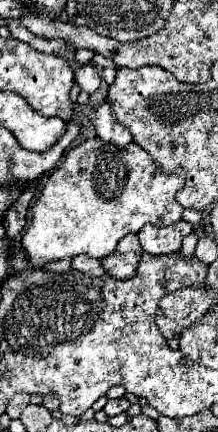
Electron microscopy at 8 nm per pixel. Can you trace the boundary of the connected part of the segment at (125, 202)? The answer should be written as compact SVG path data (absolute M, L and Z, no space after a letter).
M98 137L86 139L82 145L70 149L68 155L64 157L64 161L50 173L50 177L48 177L48 181L46 181L46 185L44 185L40 197L36 199L36 203L34 203L34 207L32 207L32 223L30 223L28 231L22 235L22 241L20 241L20 249L22 249L24 255L26 255L28 269L44 269L46 263L58 261L58 259L62 259L62 257L76 257L76 255L88 255L88 257L100 261L100 259L104 259L104 257L108 257L108 255L112 255L112 253L116 251L116 245L118 245L118 241L120 241L122 237L126 237L128 233L138 233L146 223L152 223L152 225L158 225L158 227L160 227L160 225L178 223L178 221L182 219L182 207L176 203L176 191L182 189L182 185L184 185L184 173L176 171L176 173L172 173L172 175L164 175L162 169L158 169L158 165L148 157L148 153L144 153L144 151L140 149L140 145L136 145L136 143L134 143L134 145L128 145L126 149L118 149L118 147L114 147L114 145L106 143L106 141L100 141Z

